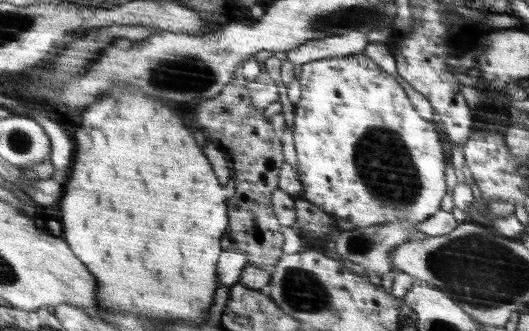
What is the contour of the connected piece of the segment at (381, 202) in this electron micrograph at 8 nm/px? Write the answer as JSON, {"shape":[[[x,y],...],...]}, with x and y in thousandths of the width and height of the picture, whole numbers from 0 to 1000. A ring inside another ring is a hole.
{"shape":[[[688,157],[675,166],[599,181],[569,196],[569,205],[573,218],[561,236],[569,263],[569,296],[556,323],[558,384],[552,387],[563,520],[569,526],[567,550],[577,568],[567,595],[588,607],[618,647],[633,653],[633,659],[652,659],[675,683],[701,683],[743,668],[794,674],[830,640],[834,634],[834,598],[841,592],[841,477],[837,477],[830,405],[822,399],[824,375],[819,375],[819,366],[800,363],[784,338],[784,326],[773,308],[758,254],[739,224],[724,218],[698,169],[690,169]]]}

